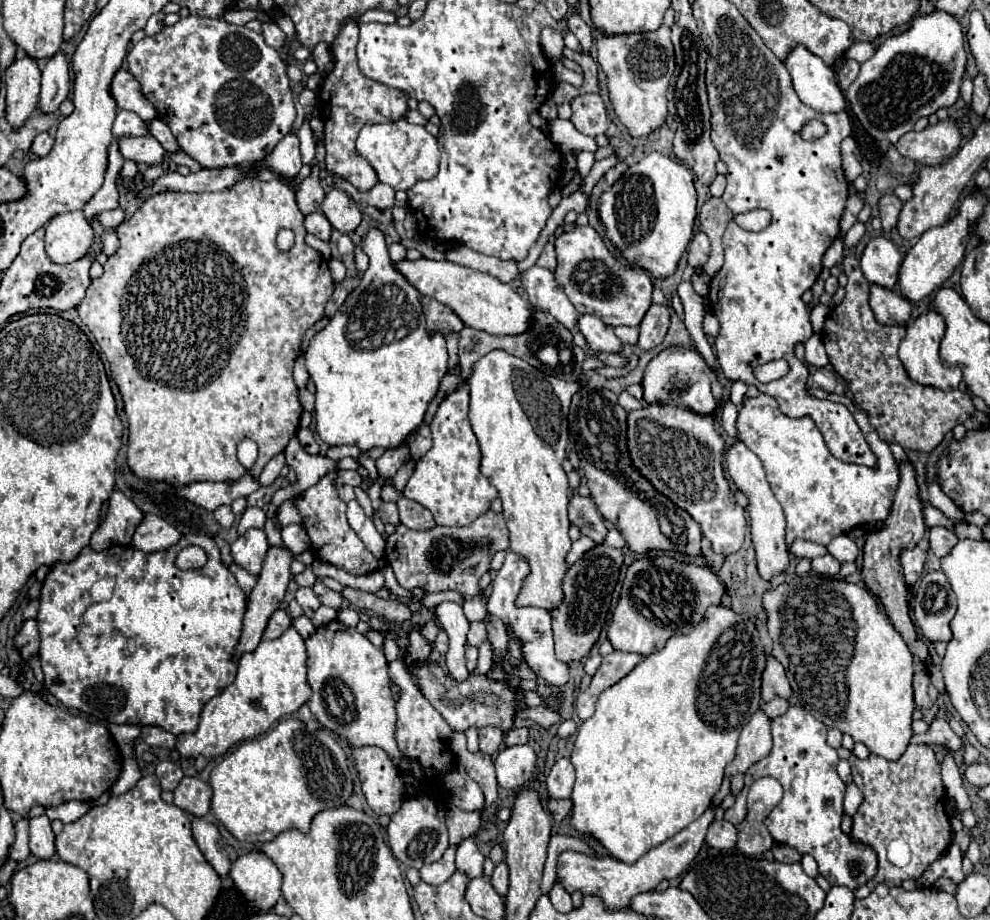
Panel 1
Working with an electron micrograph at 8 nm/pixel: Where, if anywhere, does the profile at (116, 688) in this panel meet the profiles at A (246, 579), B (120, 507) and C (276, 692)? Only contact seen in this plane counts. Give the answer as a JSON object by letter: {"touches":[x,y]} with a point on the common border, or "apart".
{"A":{"touches":[237,582]},"B":{"touches":[108,547]},"C":{"touches":[210,700]}}

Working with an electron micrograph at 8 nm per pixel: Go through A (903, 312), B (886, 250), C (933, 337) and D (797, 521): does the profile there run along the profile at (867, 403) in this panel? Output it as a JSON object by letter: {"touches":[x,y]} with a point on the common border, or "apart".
{"A":{"touches":[874,313]},"B":{"touches":[862,272]},"C":{"touches":[910,376]},"D":{"touches":[867,417]}}

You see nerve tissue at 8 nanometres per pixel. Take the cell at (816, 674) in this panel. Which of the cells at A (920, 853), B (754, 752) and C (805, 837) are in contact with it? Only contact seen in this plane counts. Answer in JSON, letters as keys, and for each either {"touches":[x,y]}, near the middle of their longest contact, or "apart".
{"A":{"touches":[890,760]},"B":"apart","C":{"touches":[813,716]}}

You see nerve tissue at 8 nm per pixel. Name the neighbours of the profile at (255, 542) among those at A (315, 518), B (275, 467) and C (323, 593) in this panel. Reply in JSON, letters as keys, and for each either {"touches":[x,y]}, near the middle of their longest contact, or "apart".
{"A":"apart","B":"apart","C":"apart"}

